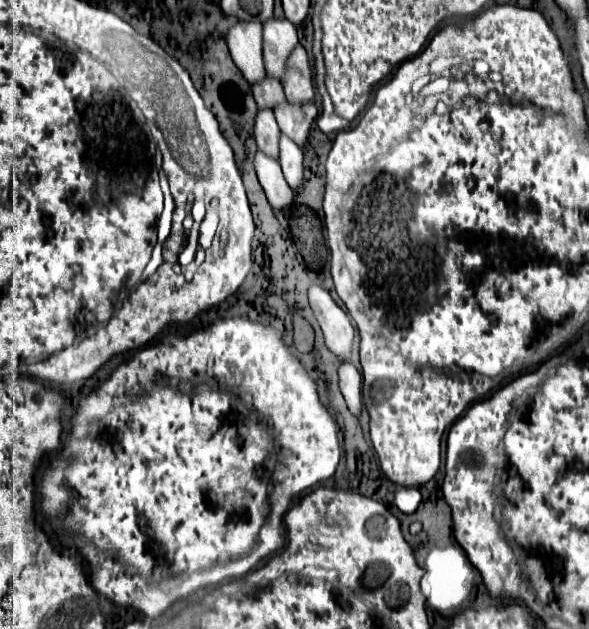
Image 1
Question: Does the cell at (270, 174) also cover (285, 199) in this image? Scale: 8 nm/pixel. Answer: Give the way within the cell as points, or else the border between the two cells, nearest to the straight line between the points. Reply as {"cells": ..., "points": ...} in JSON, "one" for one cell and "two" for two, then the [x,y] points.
{"cells":"one","points":[[280,187]]}

